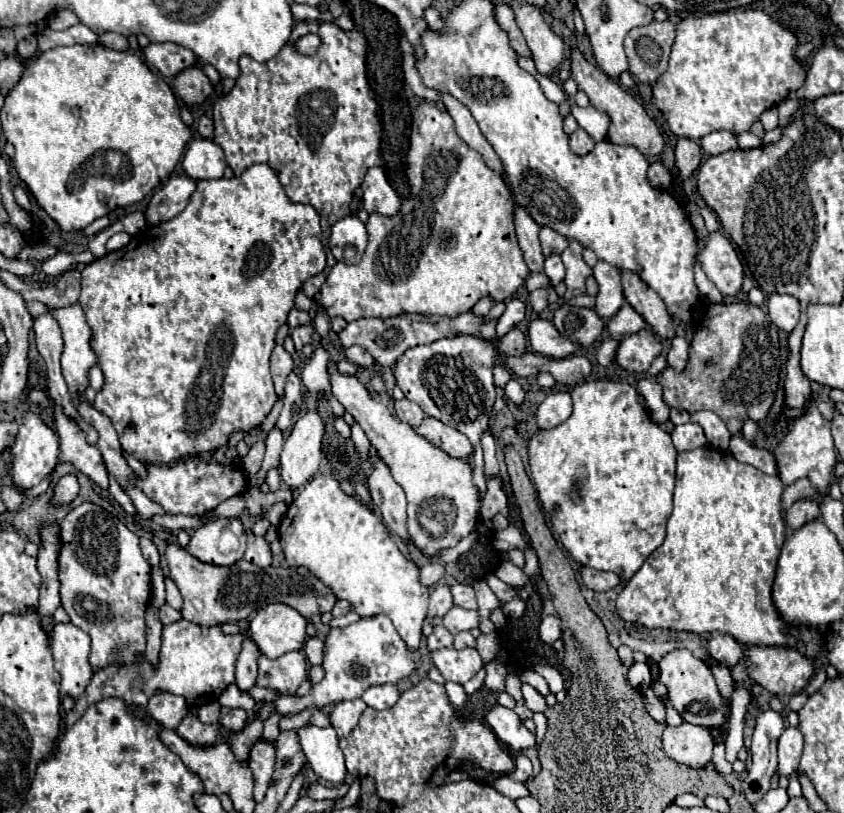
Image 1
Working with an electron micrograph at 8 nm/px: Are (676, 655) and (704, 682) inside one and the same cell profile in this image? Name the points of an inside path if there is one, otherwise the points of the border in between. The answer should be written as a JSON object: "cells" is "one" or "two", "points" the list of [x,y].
{"cells":"one","points":[[702,678]]}

